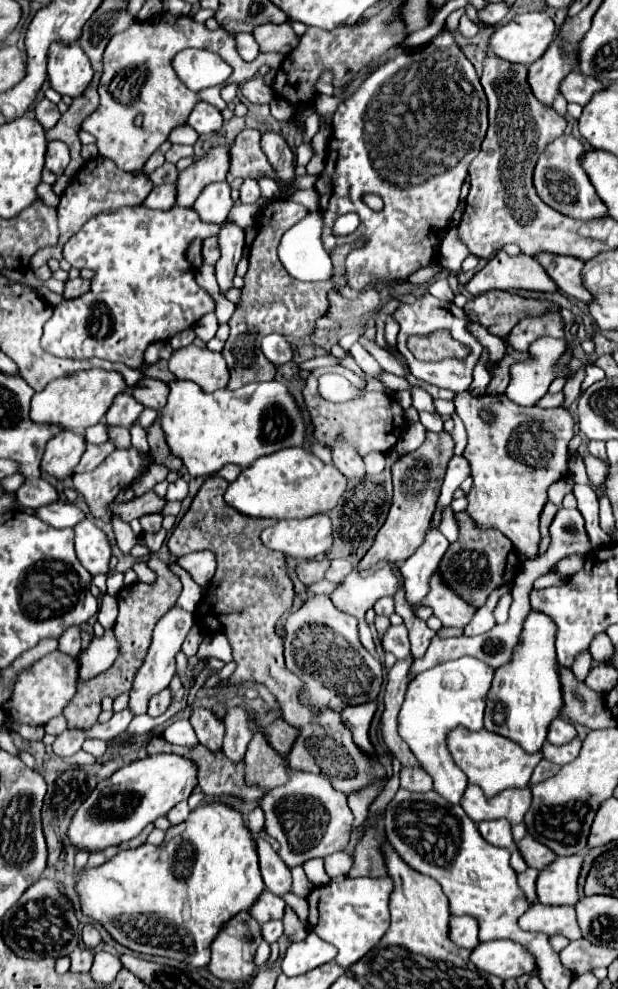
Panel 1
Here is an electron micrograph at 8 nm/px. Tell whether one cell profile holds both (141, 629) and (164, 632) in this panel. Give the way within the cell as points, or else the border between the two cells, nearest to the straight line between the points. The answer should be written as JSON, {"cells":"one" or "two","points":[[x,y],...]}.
{"cells":"two","points":[[153,634],[157,622],[159,622],[159,620],[167,612],[169,612],[169,610],[172,610],[173,606],[176,606]]}

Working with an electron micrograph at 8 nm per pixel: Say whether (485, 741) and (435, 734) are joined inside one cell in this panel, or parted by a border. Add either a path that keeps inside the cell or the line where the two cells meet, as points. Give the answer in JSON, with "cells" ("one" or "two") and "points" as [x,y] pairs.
{"cells":"two","points":[[468,784],[465,773],[453,762],[453,757],[447,748],[446,737],[453,728],[460,725],[472,731],[479,731],[484,727]]}

